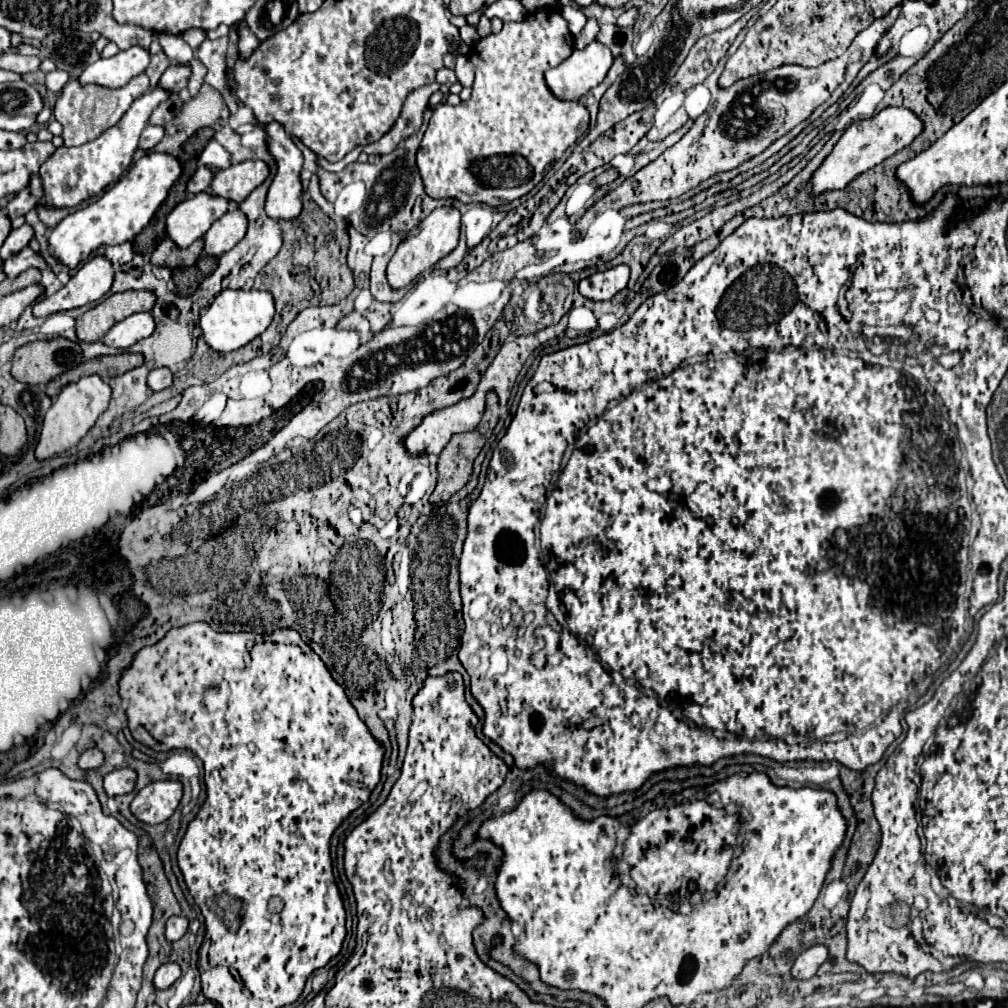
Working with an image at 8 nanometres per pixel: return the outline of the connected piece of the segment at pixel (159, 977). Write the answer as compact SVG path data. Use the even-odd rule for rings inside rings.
M166 962L166 964L162 964L162 966L156 970L156 974L154 974L154 986L156 986L158 990L166 990L166 988L170 988L178 978L180 978L180 966L178 966L176 962Z

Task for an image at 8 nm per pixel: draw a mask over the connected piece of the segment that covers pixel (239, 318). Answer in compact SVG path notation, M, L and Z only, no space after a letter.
M224 290L200 316L200 328L206 344L216 352L232 352L260 336L274 318L274 298L264 290Z

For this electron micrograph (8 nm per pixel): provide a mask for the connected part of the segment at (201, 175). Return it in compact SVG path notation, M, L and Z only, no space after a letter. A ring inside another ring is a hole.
M198 166L194 176L188 180L188 186L186 186L186 192L192 196L192 194L198 194L198 192L204 192L210 188L210 182L212 182L212 172L206 168L206 166Z

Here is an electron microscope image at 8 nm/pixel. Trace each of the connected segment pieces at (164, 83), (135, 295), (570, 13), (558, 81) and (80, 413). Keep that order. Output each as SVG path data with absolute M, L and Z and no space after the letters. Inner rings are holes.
M172 64L158 80L158 86L164 88L166 92L174 94L180 92L186 84L188 84L188 76L190 76L190 68L188 66L180 66L180 64Z
M128 290L112 294L76 320L76 336L82 342L98 342L112 328L112 324L128 318L134 312L152 310L154 302L156 296L148 290Z
M564 6L560 14L566 18L570 32L572 32L574 36L576 36L576 34L580 34L580 30L582 30L582 28L584 28L584 24L586 24L586 16L582 14L582 10L580 10L580 8L576 8L576 6Z
M594 40L584 50L574 50L560 66L550 68L546 72L546 84L558 98L578 100L604 80L612 60L610 48Z
M86 376L74 384L64 386L60 396L56 398L56 402L50 406L50 410L44 416L44 426L36 444L36 458L46 460L46 458L52 458L54 454L74 448L86 436L86 432L94 426L98 416L108 408L110 394L112 394L110 386L104 384L100 376Z

